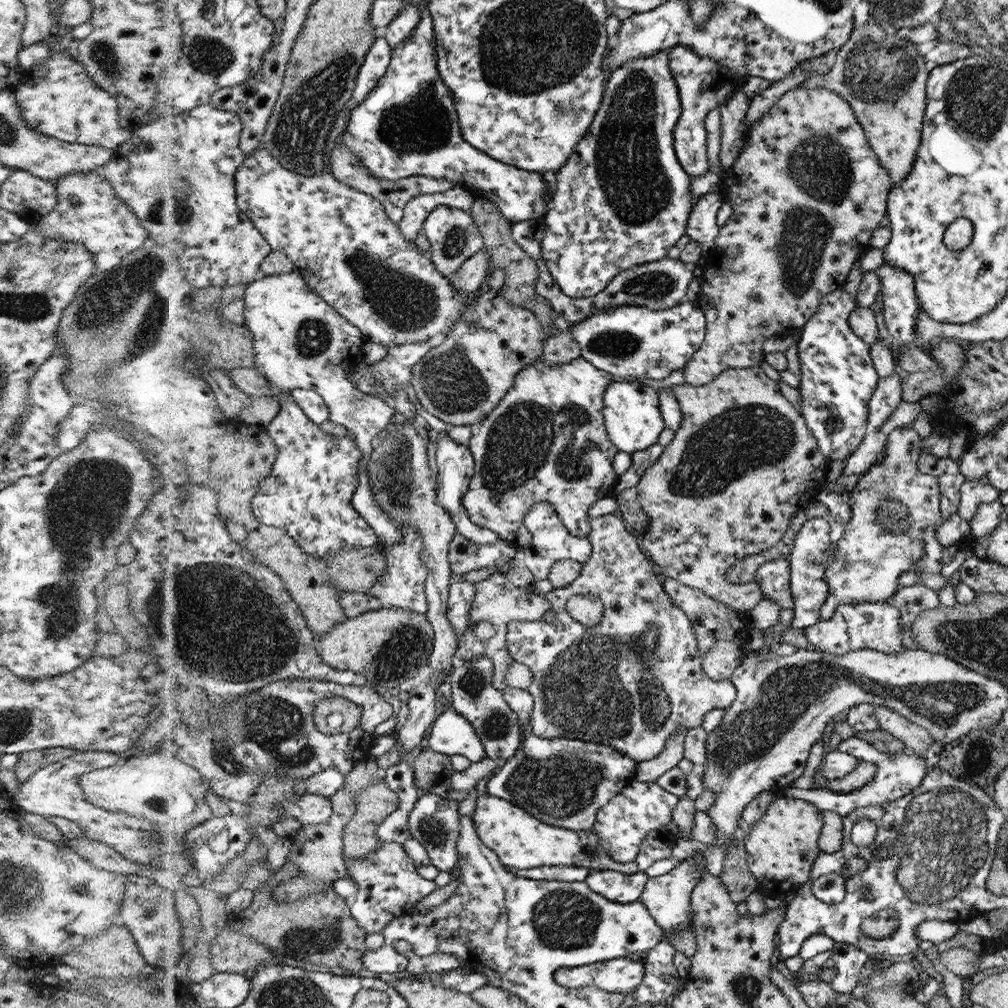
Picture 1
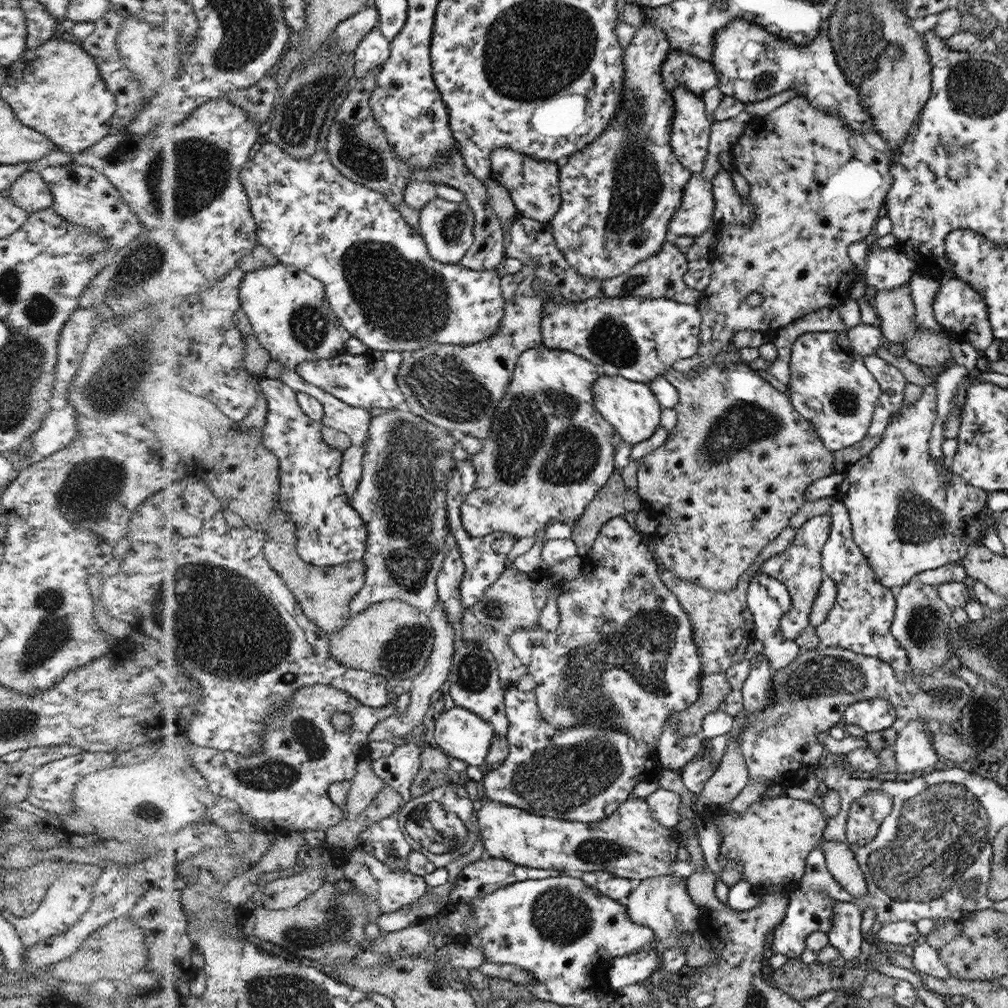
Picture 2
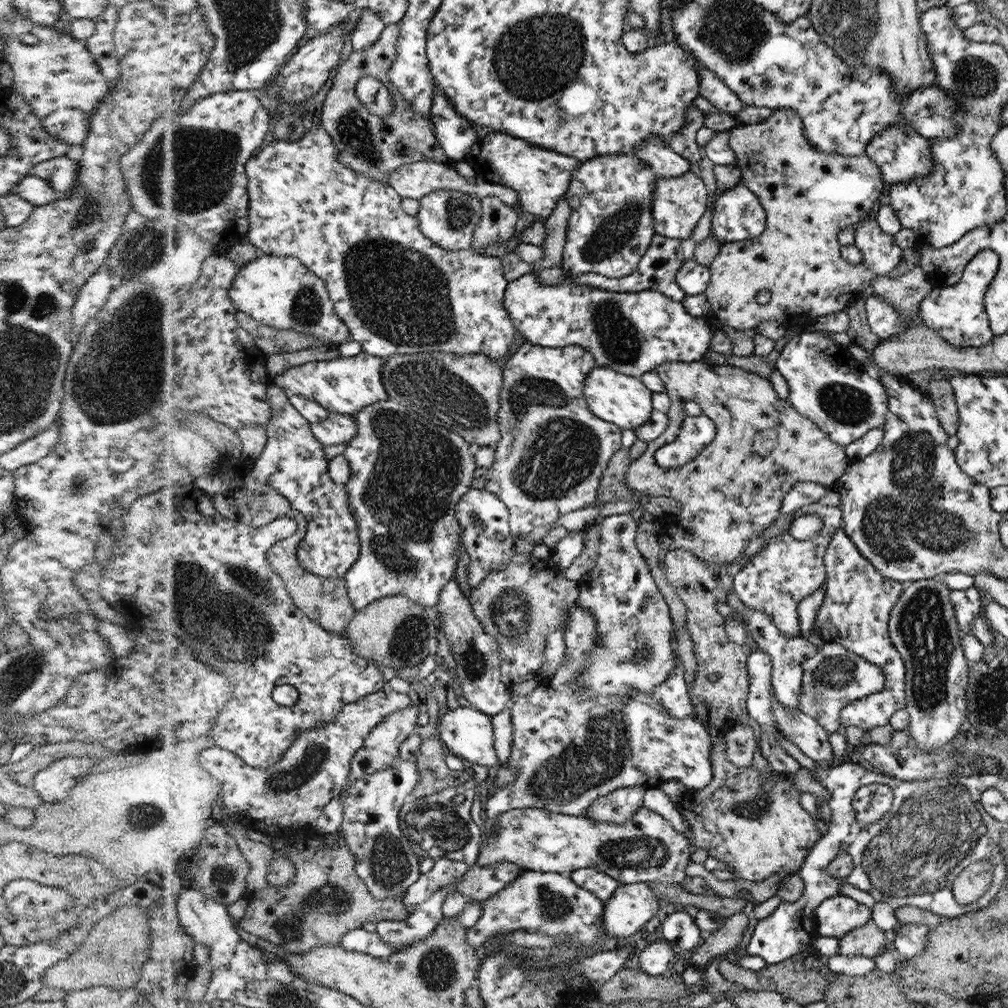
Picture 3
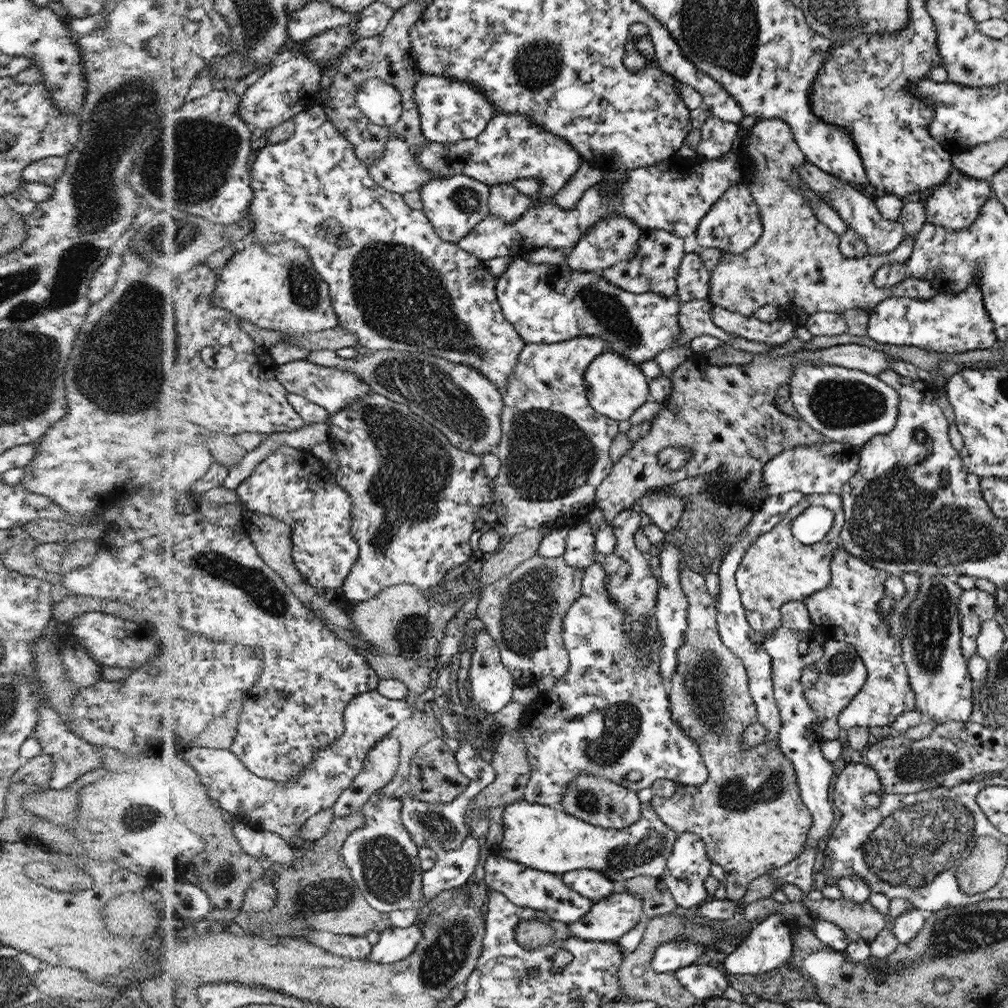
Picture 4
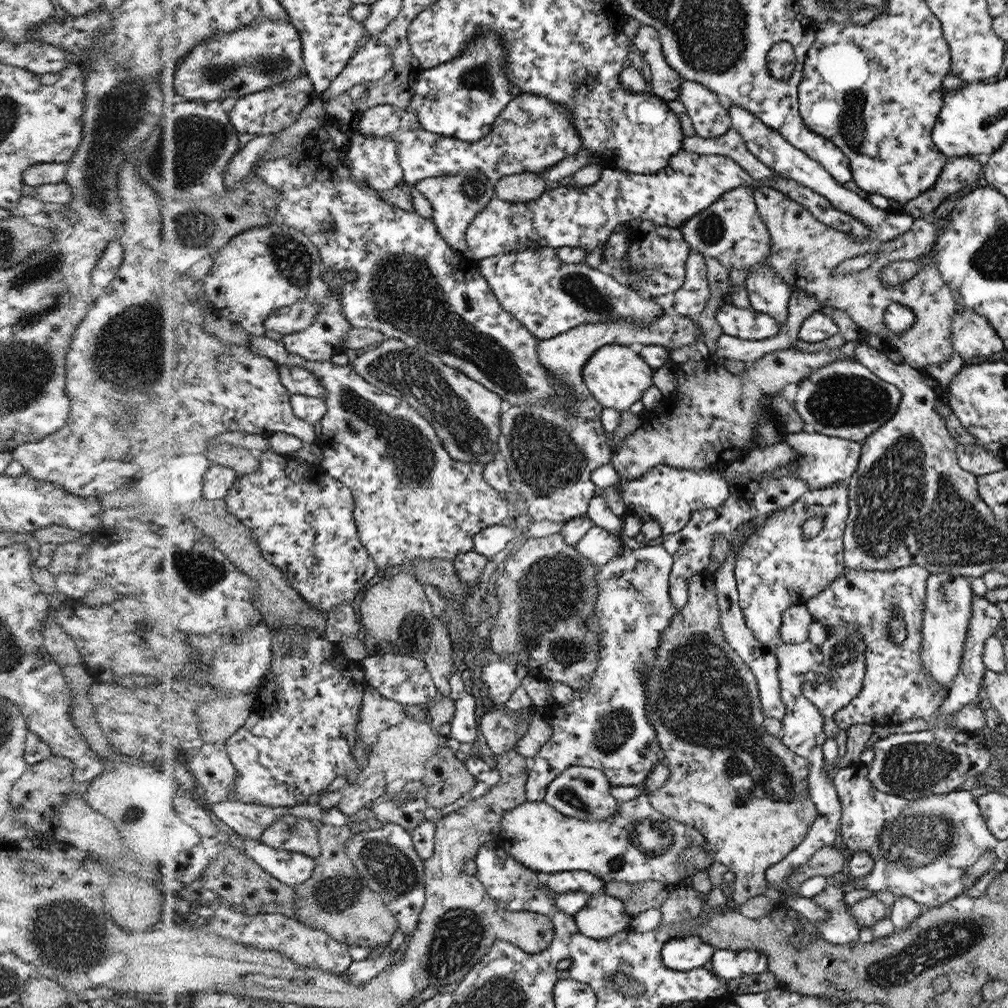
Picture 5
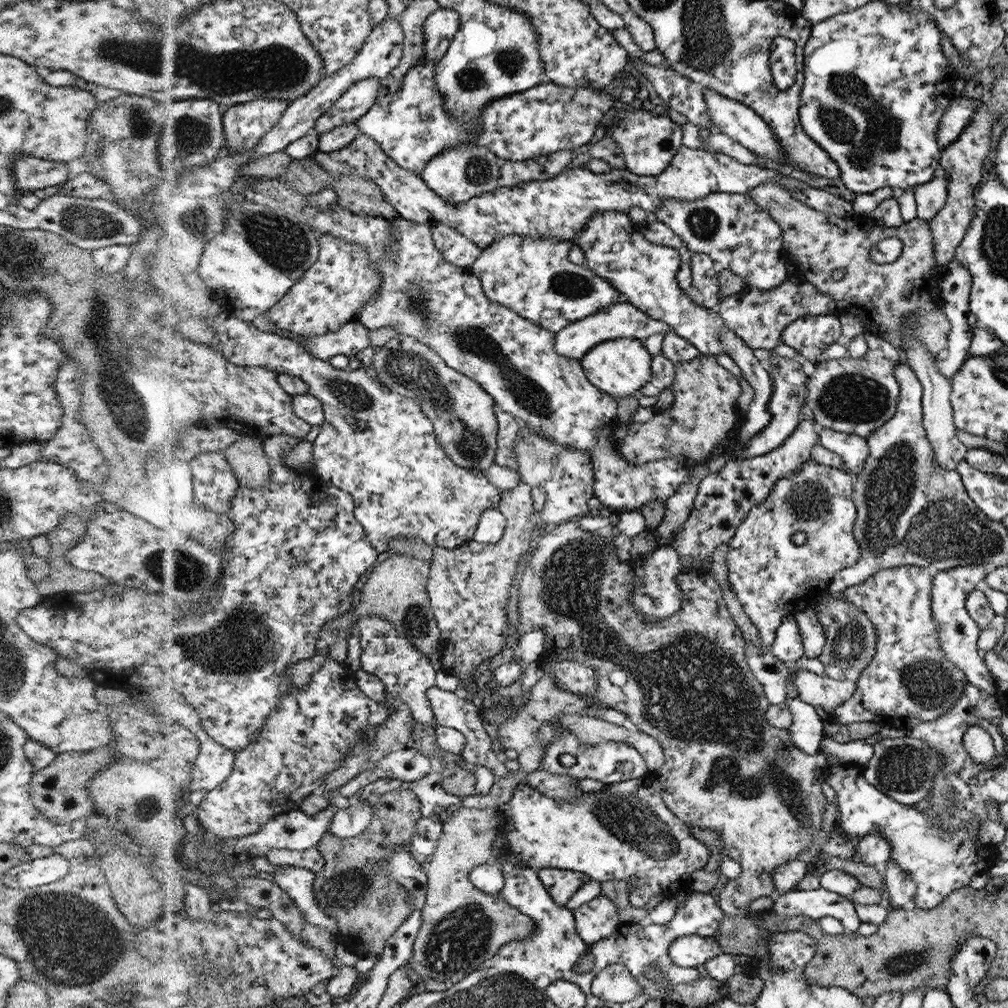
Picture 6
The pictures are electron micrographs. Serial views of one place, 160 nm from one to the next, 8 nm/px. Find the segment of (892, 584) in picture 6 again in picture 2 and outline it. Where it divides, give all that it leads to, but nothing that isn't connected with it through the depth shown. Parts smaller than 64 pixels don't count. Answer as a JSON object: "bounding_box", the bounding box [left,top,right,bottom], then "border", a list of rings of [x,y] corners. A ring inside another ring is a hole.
{"bounding_box":[816,498,909,732],"border":[[[837,498],[829,513],[832,515],[832,530],[823,553],[823,569],[837,586],[837,595],[835,606],[827,614],[827,620],[816,627],[816,636],[820,639],[821,647],[843,647],[844,650],[883,659],[884,662],[891,663],[899,678],[904,678],[909,672],[909,660],[906,650],[892,633],[896,608],[895,591],[880,582],[867,556],[855,542],[847,505]],[[880,698],[850,706],[842,718],[843,723],[855,724],[866,732],[880,732],[890,728],[895,720],[894,707]]]}

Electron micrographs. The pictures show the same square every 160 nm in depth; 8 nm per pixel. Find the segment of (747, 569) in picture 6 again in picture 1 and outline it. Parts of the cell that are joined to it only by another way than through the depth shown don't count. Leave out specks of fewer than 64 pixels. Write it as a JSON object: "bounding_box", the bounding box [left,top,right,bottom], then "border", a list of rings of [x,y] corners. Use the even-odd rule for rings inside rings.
{"bounding_box":[789,517,830,629],"border":[[[822,517],[808,519],[803,527],[797,532],[795,547],[789,555],[789,573],[791,595],[794,601],[794,617],[790,622],[794,628],[807,629],[809,626],[818,624],[821,621],[821,610],[830,596],[830,584],[826,584],[824,578],[824,552],[830,548],[828,540],[828,522]]]}

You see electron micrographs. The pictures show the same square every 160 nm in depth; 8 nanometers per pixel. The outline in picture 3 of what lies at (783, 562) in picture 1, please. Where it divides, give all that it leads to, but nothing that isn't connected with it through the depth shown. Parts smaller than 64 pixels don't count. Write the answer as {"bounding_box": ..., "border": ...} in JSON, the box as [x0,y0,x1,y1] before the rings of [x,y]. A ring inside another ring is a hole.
{"bounding_box":[747,610,819,710],"border":[[[761,610],[750,611],[747,626],[750,629],[750,634],[756,640],[757,648],[770,657],[772,663],[771,683],[774,697],[778,699],[780,704],[789,710],[799,709],[800,689],[802,689],[801,680],[803,677],[802,663],[819,651],[819,647],[809,643],[807,640],[787,639],[774,626],[767,614]]]}

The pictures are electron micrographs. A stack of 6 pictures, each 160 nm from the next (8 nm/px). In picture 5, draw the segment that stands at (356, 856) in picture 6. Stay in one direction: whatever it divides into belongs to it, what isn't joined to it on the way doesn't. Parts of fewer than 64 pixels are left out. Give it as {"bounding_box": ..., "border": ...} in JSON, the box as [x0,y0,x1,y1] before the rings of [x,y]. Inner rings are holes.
{"bounding_box":[294,817,400,947],"border":[[[369,817],[365,821],[354,821],[342,826],[325,824],[320,829],[323,853],[317,859],[315,875],[305,884],[294,886],[298,892],[298,899],[294,901],[296,919],[314,929],[327,931],[348,945],[380,947],[390,943],[400,930],[400,920],[384,902],[382,894],[375,894],[347,851],[351,838],[384,825],[376,817]]]}

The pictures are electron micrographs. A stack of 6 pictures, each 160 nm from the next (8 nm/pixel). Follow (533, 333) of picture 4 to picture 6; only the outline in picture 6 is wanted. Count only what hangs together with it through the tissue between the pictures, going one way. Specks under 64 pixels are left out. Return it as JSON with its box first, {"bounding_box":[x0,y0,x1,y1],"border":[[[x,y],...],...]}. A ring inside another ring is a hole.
{"bounding_box":[470,235,623,333],"border":[[[508,235],[482,250],[470,270],[481,279],[488,298],[557,333],[565,326],[598,313],[600,309],[610,308],[623,299],[607,279],[571,261],[573,245],[570,241],[555,241],[550,237]]]}

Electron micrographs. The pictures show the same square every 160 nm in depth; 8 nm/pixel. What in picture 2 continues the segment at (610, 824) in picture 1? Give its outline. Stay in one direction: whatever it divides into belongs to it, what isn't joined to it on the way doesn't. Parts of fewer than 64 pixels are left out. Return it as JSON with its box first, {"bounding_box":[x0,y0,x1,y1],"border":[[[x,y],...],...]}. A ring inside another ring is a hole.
{"bounding_box":[644,789,682,828],"border":[[[658,789],[644,800],[651,809],[652,818],[662,826],[674,828],[679,821],[679,810],[682,804],[676,791]]]}

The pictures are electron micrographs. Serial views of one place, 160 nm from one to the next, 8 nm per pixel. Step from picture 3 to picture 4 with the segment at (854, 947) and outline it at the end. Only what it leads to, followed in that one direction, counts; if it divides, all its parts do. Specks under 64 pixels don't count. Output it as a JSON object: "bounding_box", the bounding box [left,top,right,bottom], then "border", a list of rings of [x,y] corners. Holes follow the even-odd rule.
{"bounding_box":[803,898,890,942],"border":[[[803,898],[806,906],[814,917],[832,922],[844,930],[849,942],[871,942],[890,920],[880,914],[870,902],[856,904],[850,900],[810,900]]]}

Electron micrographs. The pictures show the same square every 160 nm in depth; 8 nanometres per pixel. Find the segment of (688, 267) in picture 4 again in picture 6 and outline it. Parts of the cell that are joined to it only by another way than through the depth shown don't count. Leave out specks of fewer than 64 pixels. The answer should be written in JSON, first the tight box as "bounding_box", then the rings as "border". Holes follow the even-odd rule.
{"bounding_box":[685,253,723,310],"border":[[[695,253],[692,258],[692,284],[685,293],[702,308],[715,310],[723,300],[719,294],[719,270],[711,255]]]}

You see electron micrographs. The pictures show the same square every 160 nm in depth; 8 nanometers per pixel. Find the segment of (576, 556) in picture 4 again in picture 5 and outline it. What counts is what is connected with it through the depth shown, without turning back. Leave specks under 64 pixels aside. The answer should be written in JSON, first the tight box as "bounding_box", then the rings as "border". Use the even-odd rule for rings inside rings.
{"bounding_box":[575,526,621,565],"border":[[[593,526],[578,541],[575,548],[580,555],[593,565],[602,565],[612,561],[620,551],[621,532],[609,533],[603,528]]]}

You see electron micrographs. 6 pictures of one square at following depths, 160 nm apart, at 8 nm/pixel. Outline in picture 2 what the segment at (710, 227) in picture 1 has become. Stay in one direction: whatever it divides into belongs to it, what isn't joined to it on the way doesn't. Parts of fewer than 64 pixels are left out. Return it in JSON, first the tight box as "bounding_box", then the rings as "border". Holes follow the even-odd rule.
{"bounding_box":[668,173,715,242],"border":[[[701,173],[692,174],[683,194],[683,202],[670,222],[668,238],[672,242],[678,236],[704,234],[715,222],[715,197],[712,183]]]}

